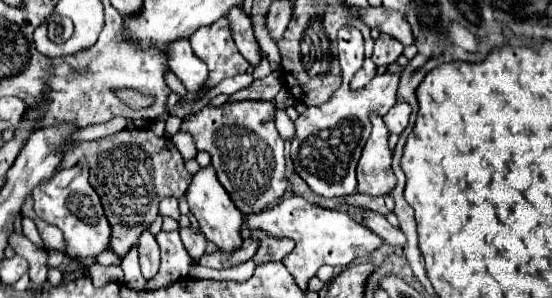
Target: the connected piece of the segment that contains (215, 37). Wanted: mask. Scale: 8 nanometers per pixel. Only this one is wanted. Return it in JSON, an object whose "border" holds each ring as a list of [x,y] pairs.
{"border":[[[227,17],[215,21],[211,27],[201,27],[189,37],[189,41],[195,55],[205,61],[209,69],[209,77],[203,89],[215,87],[227,77],[245,73],[249,67],[247,59],[243,59],[243,55],[235,47]]]}

